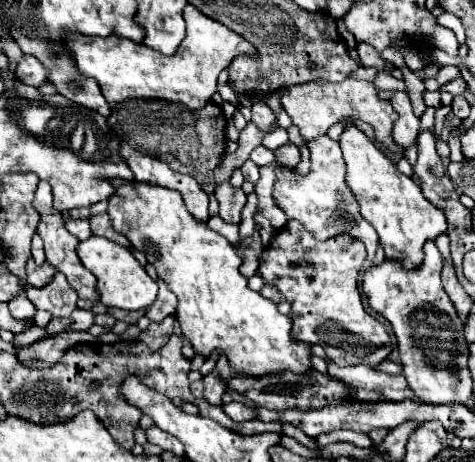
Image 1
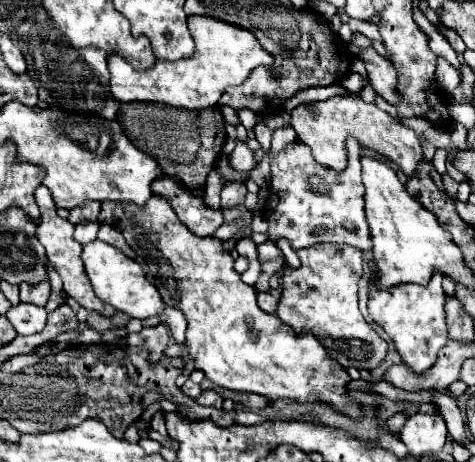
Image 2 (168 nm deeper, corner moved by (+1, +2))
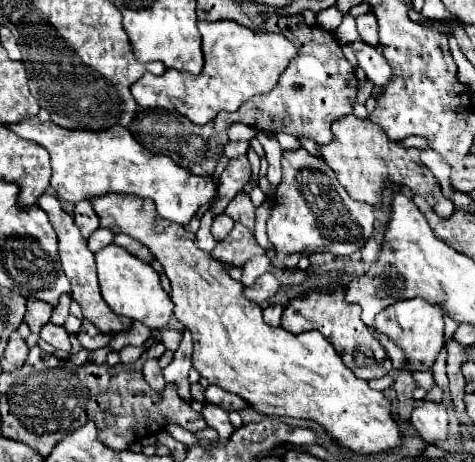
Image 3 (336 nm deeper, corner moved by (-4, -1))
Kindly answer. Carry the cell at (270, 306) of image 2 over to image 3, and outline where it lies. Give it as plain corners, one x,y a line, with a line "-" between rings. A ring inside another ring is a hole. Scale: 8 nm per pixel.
269,305
263,311
263,321
271,327
279,327
281,325
281,313
283,313
283,305

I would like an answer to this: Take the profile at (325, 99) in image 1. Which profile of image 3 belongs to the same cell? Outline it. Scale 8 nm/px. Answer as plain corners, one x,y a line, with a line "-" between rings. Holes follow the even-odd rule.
347,115
345,119
333,123
333,135
335,141
321,147
321,157
325,159
325,163
329,163
339,183
355,201
381,207
383,187
385,183
393,183
407,185
415,195
423,195
441,219
449,219
453,215
453,203
441,195
441,187
435,175
425,165
421,165
419,149
403,149
399,143
389,141
381,127
371,121
359,121
355,115

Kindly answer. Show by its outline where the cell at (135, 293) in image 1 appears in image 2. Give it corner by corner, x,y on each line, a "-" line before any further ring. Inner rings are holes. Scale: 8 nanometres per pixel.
92,240
82,250
82,262
84,262
86,274
94,286
94,292
102,302
114,306
116,310
130,314
132,318
140,318
140,320
162,312
162,308
164,308
162,298
160,298
158,290
148,282
142,266
136,260
122,254
118,248
104,244
102,240

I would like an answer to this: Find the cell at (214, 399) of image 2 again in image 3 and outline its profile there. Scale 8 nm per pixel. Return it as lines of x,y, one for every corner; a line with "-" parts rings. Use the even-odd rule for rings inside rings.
205,405
203,407
203,417
205,417
207,425
213,427
219,433
219,443
225,445
229,441
231,433
235,431
235,427
229,423
227,411
223,411
221,407
209,407
209,405

